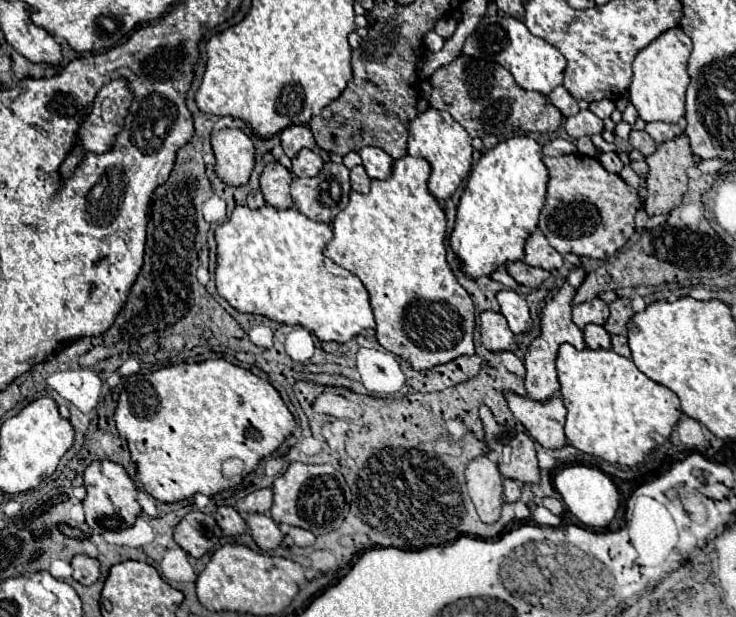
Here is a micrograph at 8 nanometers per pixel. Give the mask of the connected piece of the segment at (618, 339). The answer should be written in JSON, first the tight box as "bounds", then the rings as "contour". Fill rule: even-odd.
{"bounds":[611,335,631,357],"contour":[[[613,335],[611,337],[611,343],[613,343],[613,351],[615,353],[619,353],[619,355],[623,355],[623,357],[631,357],[631,349],[629,349],[629,343],[627,343],[627,337],[623,337],[623,335]]]}

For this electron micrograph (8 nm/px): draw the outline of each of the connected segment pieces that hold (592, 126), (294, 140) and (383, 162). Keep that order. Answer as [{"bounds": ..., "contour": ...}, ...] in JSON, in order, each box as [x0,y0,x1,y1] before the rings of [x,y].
[{"bounds":[565,109,605,139],"contour":[[[581,109],[577,115],[567,119],[565,129],[573,139],[579,139],[579,137],[591,137],[591,135],[603,133],[605,127],[603,127],[603,121],[597,115],[593,115],[589,109]]]},{"bounds":[281,125,317,157],"contour":[[[289,125],[287,129],[281,131],[281,147],[287,157],[295,157],[301,149],[315,149],[317,143],[313,139],[313,133],[307,125]]]},{"bounds":[359,147,393,179],"contour":[[[363,147],[359,151],[363,159],[363,167],[371,179],[387,179],[391,173],[393,159],[379,147]]]}]

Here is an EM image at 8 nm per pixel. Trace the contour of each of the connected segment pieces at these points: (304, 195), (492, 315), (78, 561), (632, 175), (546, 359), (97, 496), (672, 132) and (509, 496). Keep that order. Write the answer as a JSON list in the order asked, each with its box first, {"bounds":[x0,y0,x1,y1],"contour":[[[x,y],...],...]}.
[{"bounds":[291,161,349,223],"contour":[[[327,161],[315,177],[295,177],[291,183],[295,207],[309,219],[323,223],[331,223],[333,217],[347,207],[349,193],[349,169],[333,161]]]},{"bounds":[481,311,515,353],"contour":[[[483,311],[481,313],[481,341],[485,349],[497,353],[497,351],[513,349],[511,345],[515,343],[515,335],[501,313]]]},{"bounds":[71,555,101,585],"contour":[[[75,555],[71,559],[71,565],[73,565],[73,579],[77,579],[83,585],[93,585],[101,575],[99,561],[89,555]]]},{"bounds":[619,166,646,189],"contour":[[[624,166],[619,175],[628,185],[636,189],[646,187],[646,182],[642,180],[630,166]]]},{"bounds":[525,265,585,401],"contour":[[[577,265],[571,269],[571,273],[567,275],[567,281],[563,283],[563,287],[555,293],[555,297],[543,307],[541,311],[541,335],[535,337],[529,345],[529,351],[525,355],[525,387],[527,393],[537,399],[537,401],[547,401],[561,385],[557,379],[557,369],[555,369],[555,361],[557,361],[557,349],[561,343],[571,343],[575,349],[585,349],[585,339],[583,339],[583,331],[573,323],[571,319],[571,299],[575,295],[575,291],[581,287],[585,279],[585,269],[583,265]]]},{"bounds":[83,459,141,533],"contour":[[[99,459],[93,461],[87,469],[85,469],[85,489],[87,489],[87,497],[83,499],[83,507],[85,507],[85,521],[91,527],[93,533],[105,533],[105,531],[125,531],[129,529],[135,519],[141,515],[141,505],[137,501],[137,487],[129,475],[129,471],[119,465],[113,463],[109,459]]]},{"bounds":[645,121,683,143],"contour":[[[663,121],[647,123],[645,131],[647,131],[657,143],[663,143],[663,141],[673,139],[673,137],[677,137],[677,135],[683,133],[683,129],[681,129],[677,123],[663,123]]]},{"bounds":[503,479,521,503],"contour":[[[503,479],[503,487],[505,487],[505,499],[507,499],[509,503],[513,503],[513,501],[517,501],[517,499],[521,497],[521,487],[519,487],[517,481],[513,481],[513,479]]]}]

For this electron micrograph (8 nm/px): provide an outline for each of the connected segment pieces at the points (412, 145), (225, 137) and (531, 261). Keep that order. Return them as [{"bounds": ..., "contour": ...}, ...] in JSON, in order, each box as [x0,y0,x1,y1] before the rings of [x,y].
[{"bounds":[407,107,471,199],"contour":[[[429,107],[425,113],[417,115],[417,119],[409,127],[407,153],[413,157],[425,157],[431,163],[429,191],[439,199],[447,199],[455,193],[455,189],[463,183],[463,179],[471,171],[471,137],[461,123],[457,123],[447,111],[437,111]]]},{"bounds":[211,129,255,185],"contour":[[[221,129],[211,135],[211,145],[217,157],[215,171],[229,185],[243,185],[255,165],[255,145],[241,129]]]},{"bounds":[525,231,563,269],"contour":[[[535,231],[529,235],[525,243],[525,259],[527,265],[531,267],[541,267],[541,269],[561,269],[563,257],[549,245],[547,237],[541,231]]]}]

